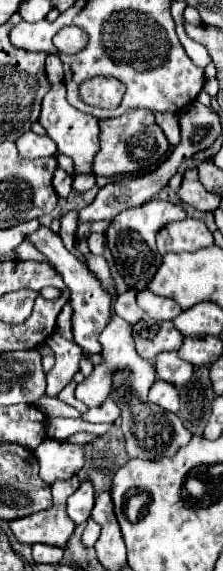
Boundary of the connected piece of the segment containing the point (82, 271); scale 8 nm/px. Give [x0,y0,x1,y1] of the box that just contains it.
[25,226,111,354]

